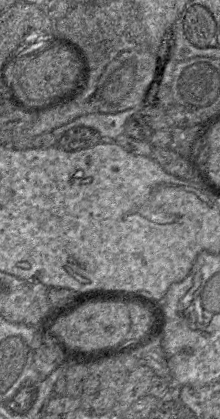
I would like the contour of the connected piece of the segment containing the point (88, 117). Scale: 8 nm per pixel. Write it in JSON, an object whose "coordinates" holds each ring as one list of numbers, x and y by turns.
{"coordinates":[[135,106,116,113,90,113,82,115,53,129,51,132,58,141,58,139,71,128,85,126,96,130,102,140,115,140,124,133,126,121,138,113,141,107,142,106]]}

